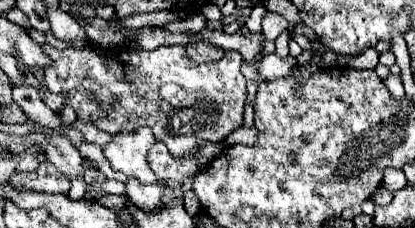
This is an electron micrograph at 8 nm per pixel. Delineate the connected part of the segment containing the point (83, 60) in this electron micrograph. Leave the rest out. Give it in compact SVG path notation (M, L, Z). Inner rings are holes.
M44 44L42 50L52 60L52 64L44 70L48 90L64 94L66 104L74 108L78 120L90 120L104 132L116 134L118 130L136 130L140 126L148 126L154 132L154 138L164 142L174 158L184 158L194 156L200 148L200 142L222 142L230 132L242 126L246 78L240 72L242 56L238 52L226 52L220 62L198 64L188 58L184 44L160 46L150 52L144 48L132 50L128 46L114 50L102 50L96 46L86 46L82 50L56 50L48 44Z

